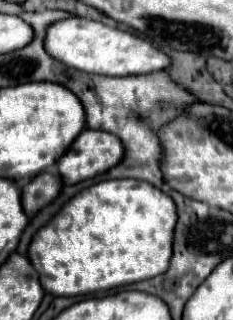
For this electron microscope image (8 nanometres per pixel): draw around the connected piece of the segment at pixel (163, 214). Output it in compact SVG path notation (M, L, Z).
M109 179L81 191L77 197L65 203L57 217L53 217L47 227L39 229L39 233L33 237L29 245L29 259L39 269L41 277L47 279L41 283L47 293L57 297L77 297L95 291L107 291L163 275L169 269L173 255L175 225L177 207L171 195L147 181Z

